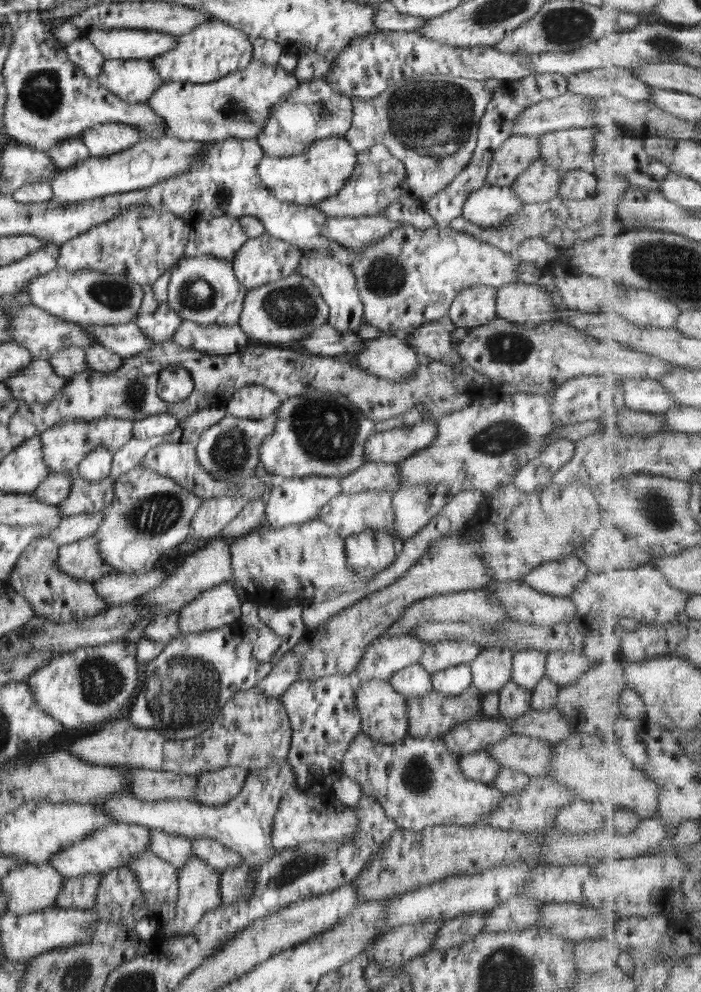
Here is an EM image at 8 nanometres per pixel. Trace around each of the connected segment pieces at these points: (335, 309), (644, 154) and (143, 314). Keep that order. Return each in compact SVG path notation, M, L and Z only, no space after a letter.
M314 251L308 257L302 258L298 272L302 276L310 278L316 288L319 289L329 310L327 323L330 323L336 330L352 332L364 323L363 304L360 301L358 289L356 289L353 268L346 267L338 261L338 258L334 258L332 255L320 255L320 253Z
M600 126L594 129L593 152L597 158L599 174L628 174L633 184L661 190L663 182L673 173L672 168L658 160L647 149L646 140L618 132L615 127Z
M150 286L145 288L145 298L142 301L136 321L143 333L153 340L153 344L171 340L173 334L182 324L182 318L168 306L167 302L158 302Z

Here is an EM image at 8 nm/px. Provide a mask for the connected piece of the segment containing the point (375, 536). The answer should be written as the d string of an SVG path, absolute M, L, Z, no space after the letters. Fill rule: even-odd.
M370 528L345 539L347 565L359 578L371 579L394 562L390 536Z

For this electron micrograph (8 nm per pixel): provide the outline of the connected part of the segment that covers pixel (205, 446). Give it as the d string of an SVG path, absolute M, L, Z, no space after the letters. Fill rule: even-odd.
M230 414L225 415L218 424L209 426L201 434L196 446L197 462L217 480L234 482L237 486L246 483L251 476L255 476L256 468L260 464L259 455L262 441L275 431L274 417L260 420L246 420Z

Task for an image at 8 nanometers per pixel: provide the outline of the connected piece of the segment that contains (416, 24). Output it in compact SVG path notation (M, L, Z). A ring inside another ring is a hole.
M390 1L374 3L372 6L375 10L374 24L380 31L410 32L425 25L425 19L398 12Z

